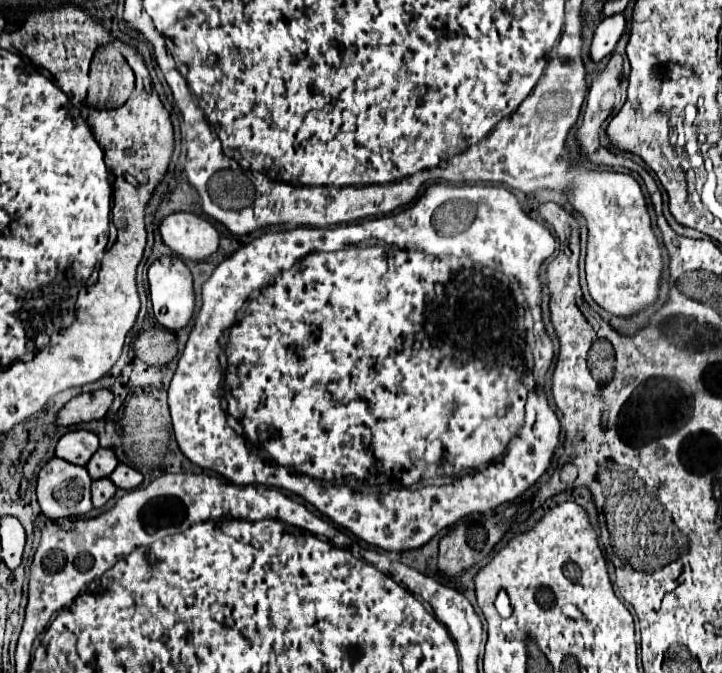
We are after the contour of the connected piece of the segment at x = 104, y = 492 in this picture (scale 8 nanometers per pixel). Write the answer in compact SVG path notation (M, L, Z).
M102 478L102 480L94 480L92 482L92 504L94 508L102 508L116 492L116 486L110 478Z

